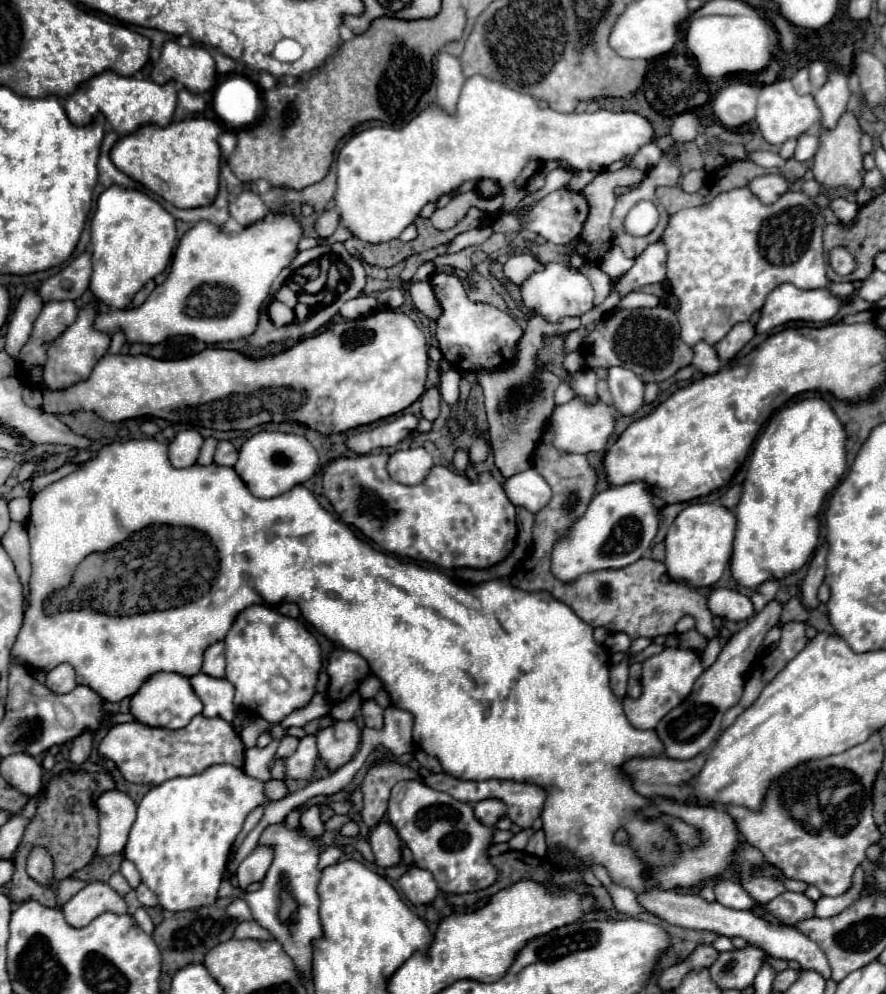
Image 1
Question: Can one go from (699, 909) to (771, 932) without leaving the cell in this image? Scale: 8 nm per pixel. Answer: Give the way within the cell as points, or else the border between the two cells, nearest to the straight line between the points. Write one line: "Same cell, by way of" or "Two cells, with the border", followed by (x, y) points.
Same cell, by way of (732, 923), (738, 927)

